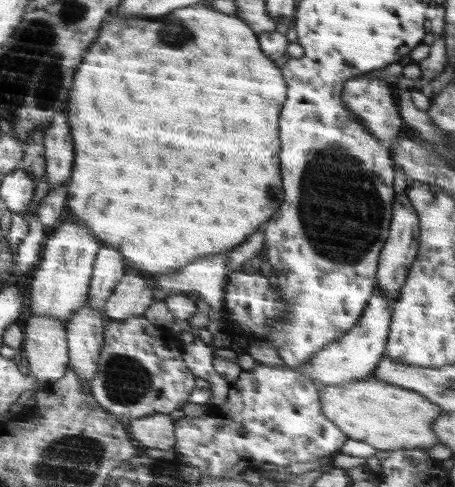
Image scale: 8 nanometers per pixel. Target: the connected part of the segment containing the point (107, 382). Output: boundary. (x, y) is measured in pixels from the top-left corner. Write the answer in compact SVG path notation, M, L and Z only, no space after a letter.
M132 316L124 320L106 321L98 367L90 388L97 403L109 413L119 418L137 419L156 412L170 414L173 410L186 408L186 404L190 404L190 395L199 391L196 386L198 377L186 367L176 342L164 340L160 330L145 316Z

